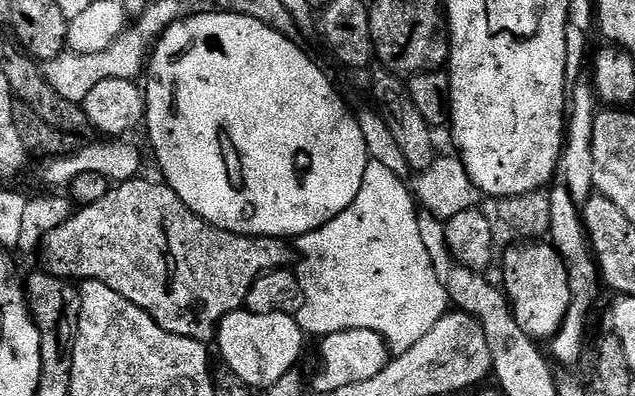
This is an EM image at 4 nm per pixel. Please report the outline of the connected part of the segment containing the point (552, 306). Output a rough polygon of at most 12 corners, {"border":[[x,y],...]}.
{"border":[[555,245],[503,251],[503,291],[537,342],[560,332],[574,303]]}

